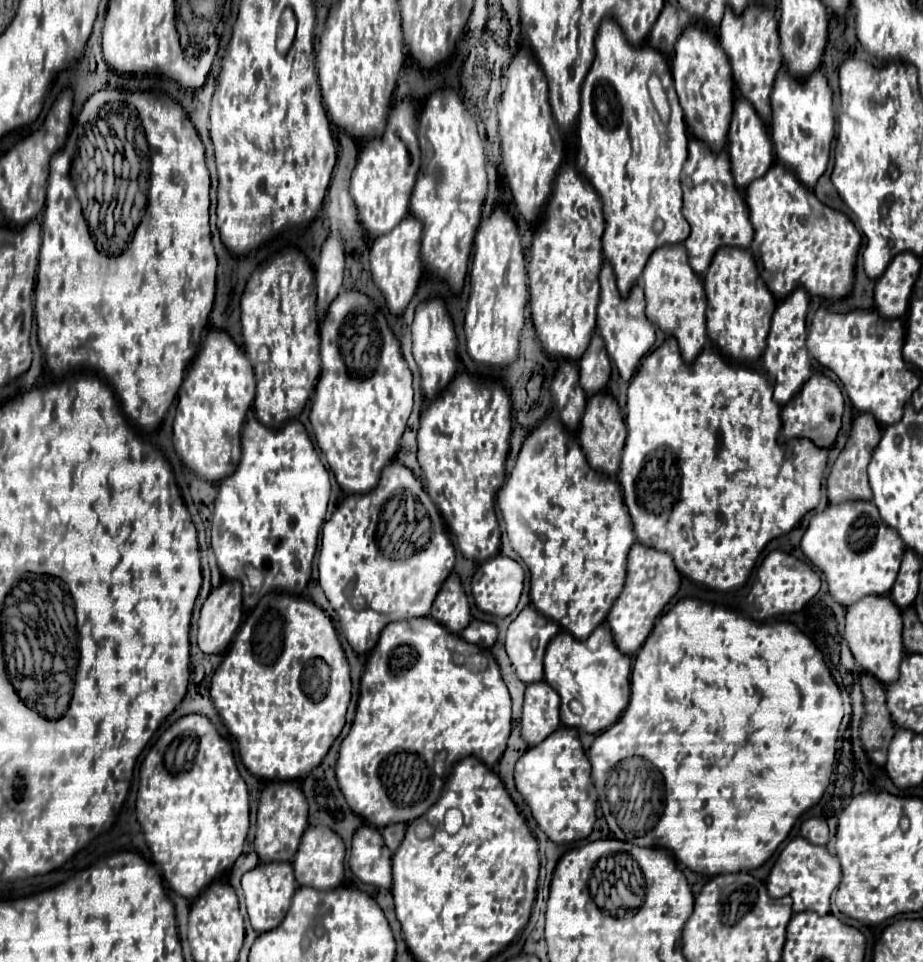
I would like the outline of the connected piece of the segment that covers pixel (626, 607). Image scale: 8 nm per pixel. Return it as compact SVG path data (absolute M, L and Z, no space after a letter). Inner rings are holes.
M635 543L627 555L627 579L621 595L613 603L609 615L607 615L607 625L613 631L613 639L617 647L627 653L635 655L635 651L643 645L647 635L651 633L657 615L663 611L663 607L669 603L669 599L677 593L679 589L681 575L673 565L671 555L665 551L647 547L643 543Z

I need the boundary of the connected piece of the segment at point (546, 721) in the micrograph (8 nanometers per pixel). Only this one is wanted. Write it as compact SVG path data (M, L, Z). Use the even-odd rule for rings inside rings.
M547 681L527 685L521 717L521 735L529 747L539 745L547 735L551 735L551 731L561 725L559 707L561 697Z

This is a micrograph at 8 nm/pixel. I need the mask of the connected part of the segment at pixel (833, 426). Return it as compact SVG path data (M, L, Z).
M813 371L811 377L805 381L799 393L795 393L789 403L781 409L783 419L783 431L781 441L787 441L791 437L809 437L819 447L831 447L837 439L839 427L841 427L841 415L843 415L843 393L835 381L831 381L825 373Z

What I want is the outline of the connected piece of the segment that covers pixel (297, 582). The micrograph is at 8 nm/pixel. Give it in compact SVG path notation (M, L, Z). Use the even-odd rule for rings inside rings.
M247 417L241 431L241 461L235 473L227 475L217 483L217 499L211 529L211 547L215 551L217 565L225 579L241 581L245 607L255 607L255 603L271 589L285 589L287 593L301 595L311 577L311 563L317 551L319 531L327 513L329 491L329 473L323 467L299 419L291 419L275 431L257 421L257 417ZM249 567L255 567L263 575L263 591L255 591L255 587L251 585Z

